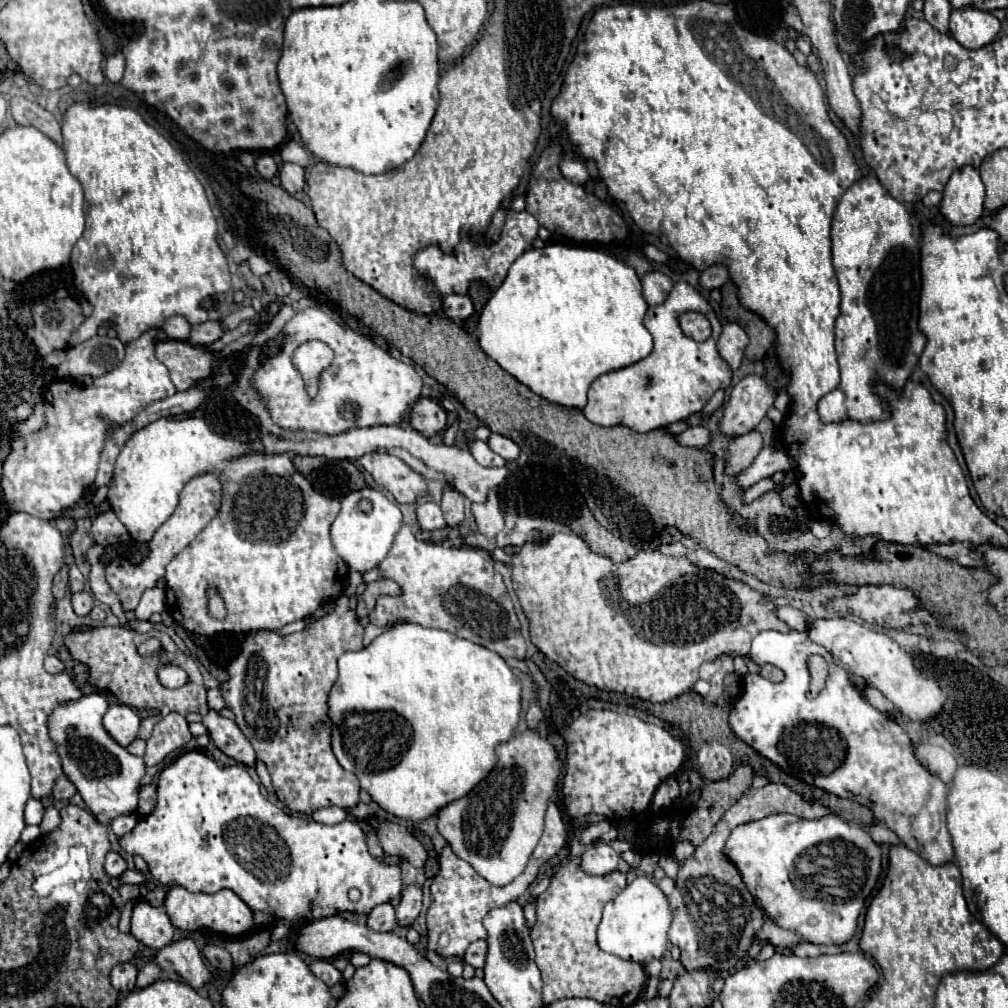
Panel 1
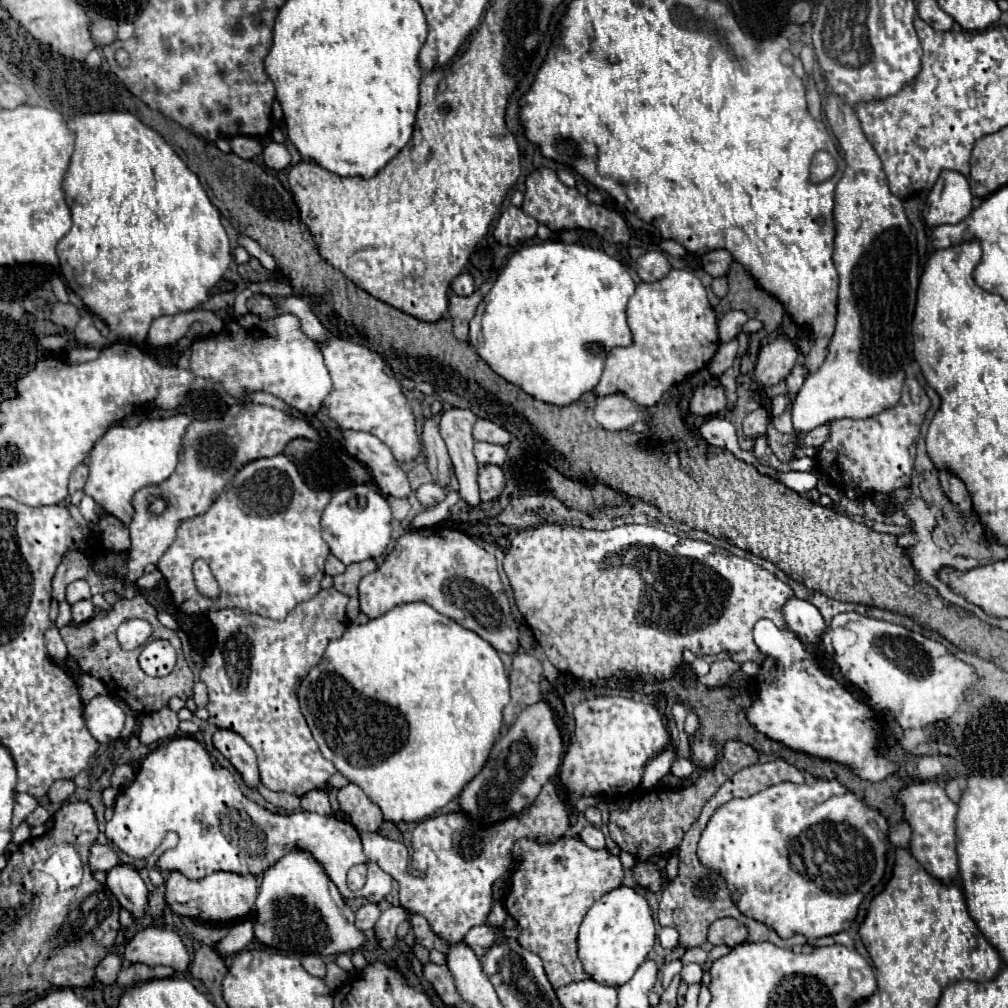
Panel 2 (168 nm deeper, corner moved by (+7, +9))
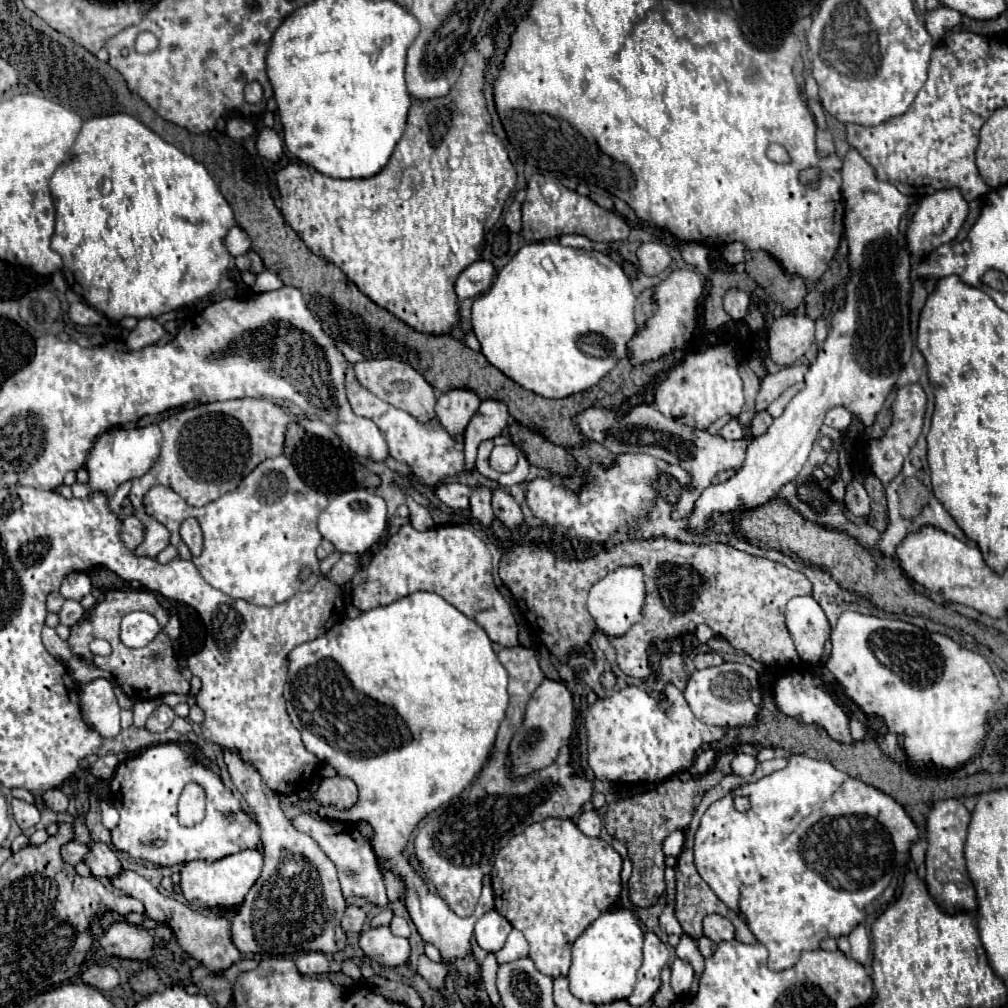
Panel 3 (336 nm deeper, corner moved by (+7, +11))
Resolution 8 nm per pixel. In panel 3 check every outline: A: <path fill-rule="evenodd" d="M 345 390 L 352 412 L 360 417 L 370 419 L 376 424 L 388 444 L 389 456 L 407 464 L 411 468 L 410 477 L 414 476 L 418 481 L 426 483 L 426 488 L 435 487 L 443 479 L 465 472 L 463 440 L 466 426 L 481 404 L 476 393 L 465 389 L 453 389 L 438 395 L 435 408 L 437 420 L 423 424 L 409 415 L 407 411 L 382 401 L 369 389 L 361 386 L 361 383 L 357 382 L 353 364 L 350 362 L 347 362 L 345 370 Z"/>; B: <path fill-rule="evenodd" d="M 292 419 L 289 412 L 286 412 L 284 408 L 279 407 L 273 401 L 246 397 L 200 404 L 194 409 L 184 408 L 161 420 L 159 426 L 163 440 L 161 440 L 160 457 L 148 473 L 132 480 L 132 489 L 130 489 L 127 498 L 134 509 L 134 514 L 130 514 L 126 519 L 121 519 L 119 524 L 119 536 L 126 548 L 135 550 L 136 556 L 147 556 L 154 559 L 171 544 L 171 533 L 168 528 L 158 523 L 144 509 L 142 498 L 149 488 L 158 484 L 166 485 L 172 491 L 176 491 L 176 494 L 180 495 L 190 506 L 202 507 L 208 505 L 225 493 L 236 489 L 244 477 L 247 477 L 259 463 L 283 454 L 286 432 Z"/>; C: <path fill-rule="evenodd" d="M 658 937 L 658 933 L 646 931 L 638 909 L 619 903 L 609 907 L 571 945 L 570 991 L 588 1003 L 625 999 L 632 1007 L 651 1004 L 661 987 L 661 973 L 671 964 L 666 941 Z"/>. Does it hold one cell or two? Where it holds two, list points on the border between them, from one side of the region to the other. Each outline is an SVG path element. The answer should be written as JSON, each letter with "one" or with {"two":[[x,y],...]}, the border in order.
{"A":{"two":[[437,419],[439,424],[454,439],[462,440]]},"B":{"two":[[133,515],[140,521],[143,528],[142,540],[135,549]]},"C":{"two":[[646,931],[643,934],[642,960],[636,973],[633,988],[626,999]]}}

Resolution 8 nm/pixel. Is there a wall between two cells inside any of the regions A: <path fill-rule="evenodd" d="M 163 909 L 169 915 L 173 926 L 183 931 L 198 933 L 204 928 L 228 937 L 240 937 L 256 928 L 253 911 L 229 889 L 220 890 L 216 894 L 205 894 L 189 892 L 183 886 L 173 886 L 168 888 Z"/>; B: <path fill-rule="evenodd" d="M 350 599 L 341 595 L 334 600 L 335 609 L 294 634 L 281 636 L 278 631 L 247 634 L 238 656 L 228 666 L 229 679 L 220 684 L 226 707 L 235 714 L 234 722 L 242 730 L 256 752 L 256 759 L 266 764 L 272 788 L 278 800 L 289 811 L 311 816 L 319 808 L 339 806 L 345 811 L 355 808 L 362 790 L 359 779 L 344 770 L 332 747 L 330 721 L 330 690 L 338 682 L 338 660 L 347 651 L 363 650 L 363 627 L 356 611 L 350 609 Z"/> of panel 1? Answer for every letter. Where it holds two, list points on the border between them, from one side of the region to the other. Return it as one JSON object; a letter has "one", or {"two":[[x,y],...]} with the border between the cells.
{"A":"one","B":"one"}

